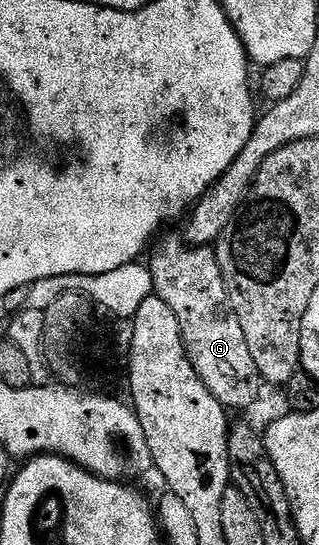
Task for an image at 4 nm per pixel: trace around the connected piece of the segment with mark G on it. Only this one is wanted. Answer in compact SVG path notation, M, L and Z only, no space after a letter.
M180 237L162 239L155 244L156 252L150 262L152 290L170 305L174 317L178 317L188 360L194 365L194 373L198 373L202 385L206 385L226 409L240 411L259 397L262 380L250 357L250 349L246 349L241 326L228 305L226 285L215 250L211 246L193 247Z

